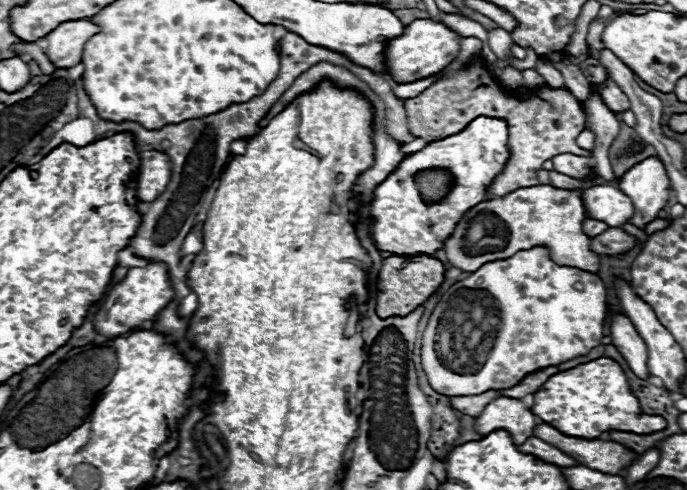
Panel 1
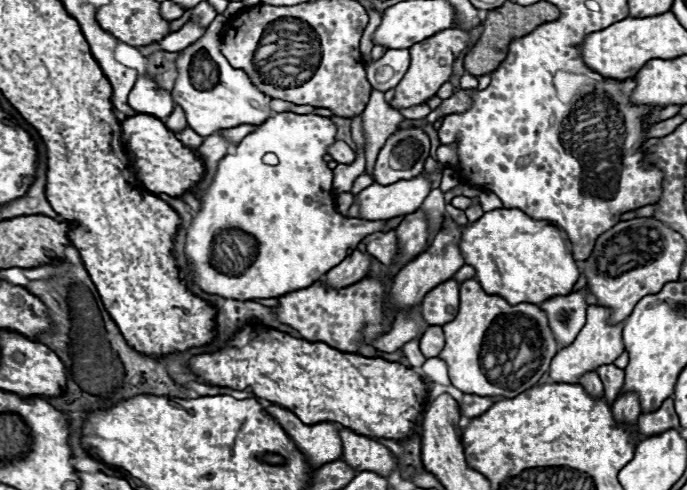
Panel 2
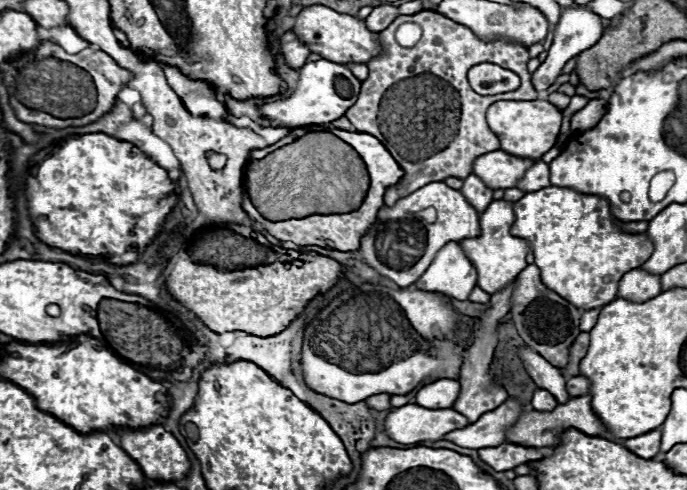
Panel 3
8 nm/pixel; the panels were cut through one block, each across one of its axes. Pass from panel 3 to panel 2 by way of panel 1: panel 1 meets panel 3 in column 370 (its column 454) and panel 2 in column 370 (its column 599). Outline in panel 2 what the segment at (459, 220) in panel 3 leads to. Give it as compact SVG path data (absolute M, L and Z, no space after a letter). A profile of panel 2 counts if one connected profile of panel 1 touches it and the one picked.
M354 250L350 256L346 256L338 266L334 266L326 274L326 284L332 288L344 288L344 286L356 284L368 274L370 260L372 260L370 254Z

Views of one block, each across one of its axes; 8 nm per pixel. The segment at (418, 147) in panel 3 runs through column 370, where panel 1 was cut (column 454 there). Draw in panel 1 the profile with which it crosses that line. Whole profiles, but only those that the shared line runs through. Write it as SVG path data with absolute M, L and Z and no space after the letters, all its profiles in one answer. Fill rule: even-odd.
M460 38L458 58L434 76L436 82L432 86L428 86L418 96L404 100L408 130L412 136L424 138L428 142L442 140L446 136L462 132L478 116L504 118L508 122L510 158L502 172L486 188L490 196L504 196L514 188L540 184L536 178L536 170L542 168L542 162L562 152L578 152L580 156L592 156L592 152L576 144L576 136L584 130L582 102L572 92L550 86L534 88L524 98L514 94L514 90L504 90L482 60L482 42L478 38ZM470 60L476 62L466 68Z

